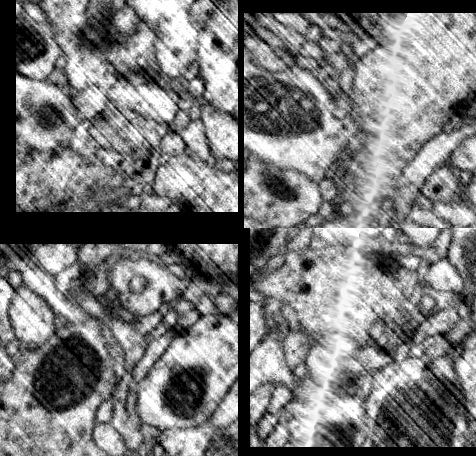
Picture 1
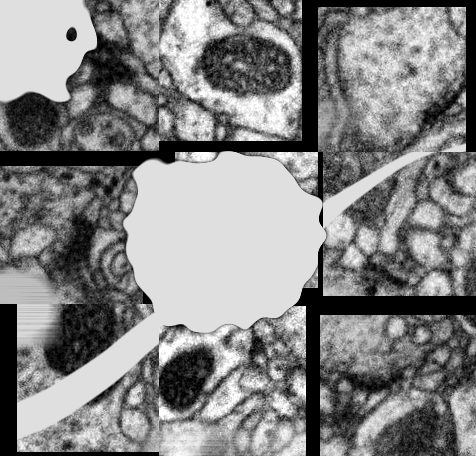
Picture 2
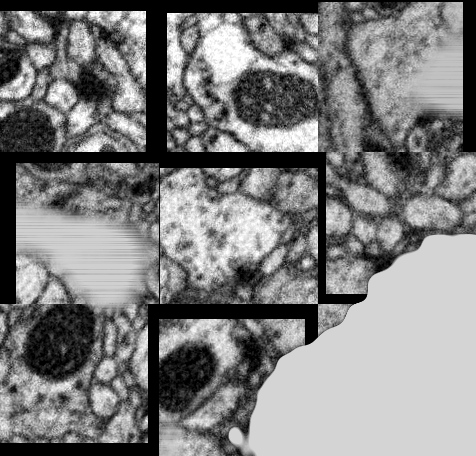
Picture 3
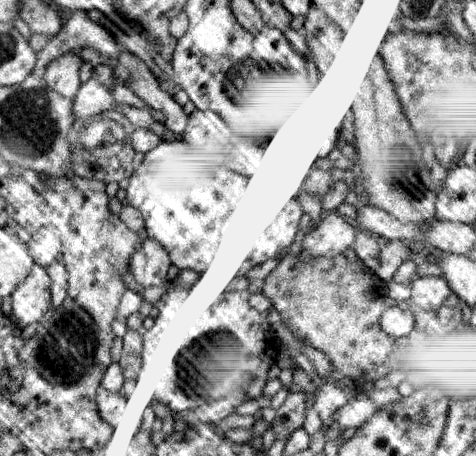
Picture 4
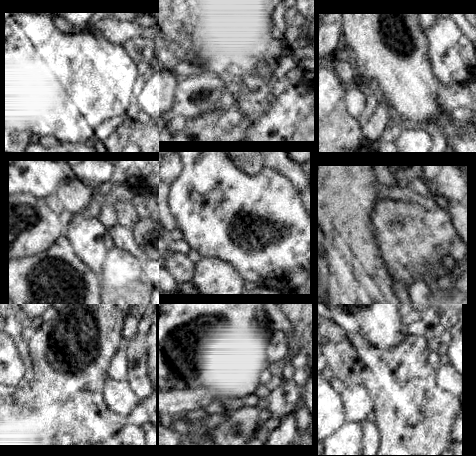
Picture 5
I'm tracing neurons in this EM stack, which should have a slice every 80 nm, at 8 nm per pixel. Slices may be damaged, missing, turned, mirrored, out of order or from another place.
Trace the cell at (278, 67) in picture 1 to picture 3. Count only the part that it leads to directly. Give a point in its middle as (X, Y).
(265, 37)

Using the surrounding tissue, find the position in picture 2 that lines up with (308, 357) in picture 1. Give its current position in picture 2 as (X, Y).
(289, 370)

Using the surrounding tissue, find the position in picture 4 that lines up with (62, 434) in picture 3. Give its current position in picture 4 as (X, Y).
(67, 444)

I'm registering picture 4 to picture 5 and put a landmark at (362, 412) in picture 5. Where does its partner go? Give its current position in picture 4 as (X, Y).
(52, 258)

